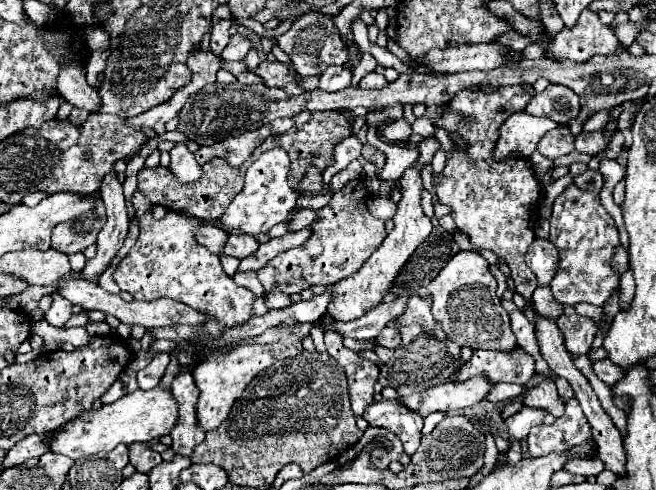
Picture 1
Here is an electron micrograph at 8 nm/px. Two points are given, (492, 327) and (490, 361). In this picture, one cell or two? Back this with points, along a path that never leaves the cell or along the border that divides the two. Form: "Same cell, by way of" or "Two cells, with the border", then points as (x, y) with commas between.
Two cells, with the border (474, 351), (478, 349), (487, 349), (488, 351), (510, 352), (514, 351), (514, 349), (518, 347)

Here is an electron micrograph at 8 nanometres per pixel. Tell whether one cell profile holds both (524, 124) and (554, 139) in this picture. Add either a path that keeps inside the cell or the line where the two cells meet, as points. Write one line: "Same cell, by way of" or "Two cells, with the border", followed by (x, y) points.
Two cells, with the border (536, 151), (538, 141), (549, 130), (554, 130), (560, 125)

